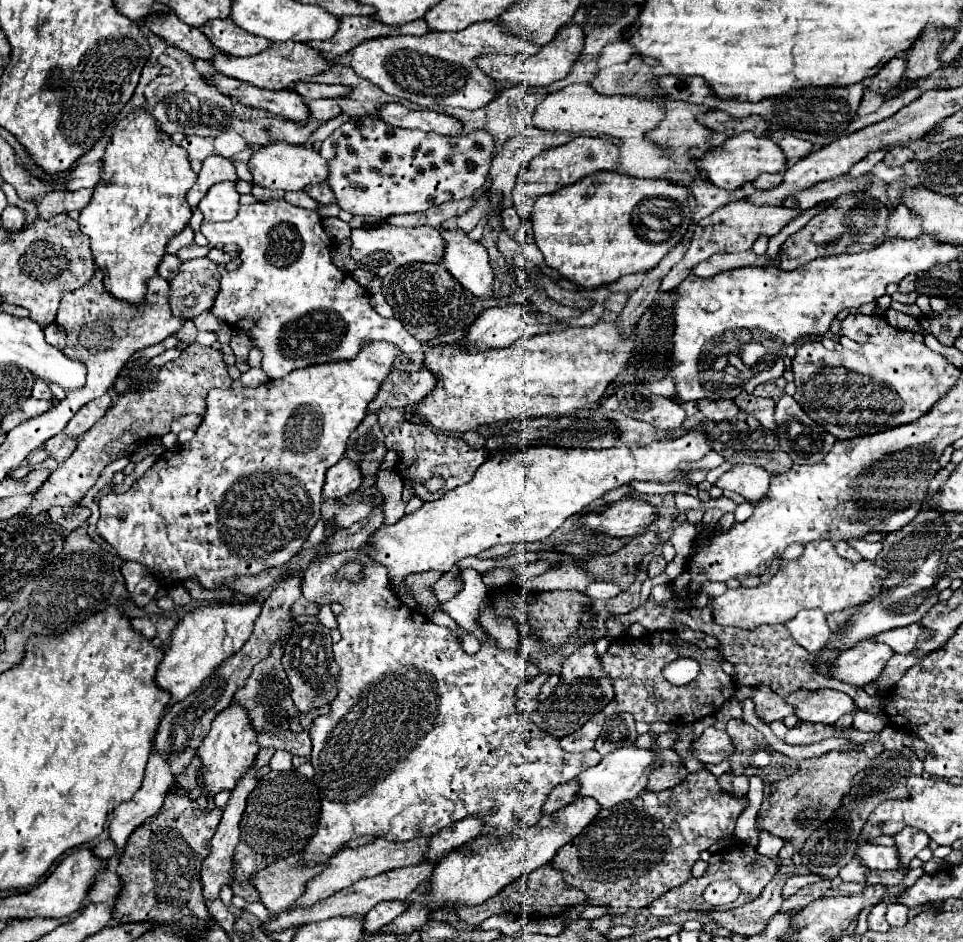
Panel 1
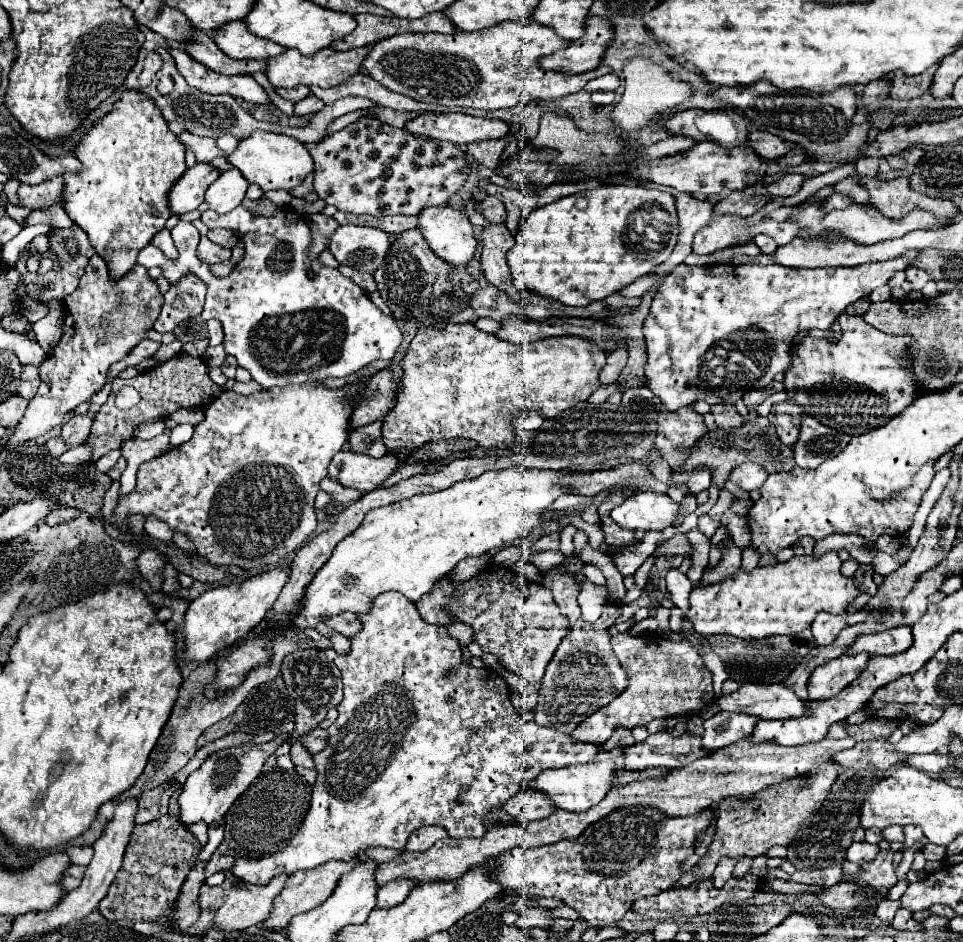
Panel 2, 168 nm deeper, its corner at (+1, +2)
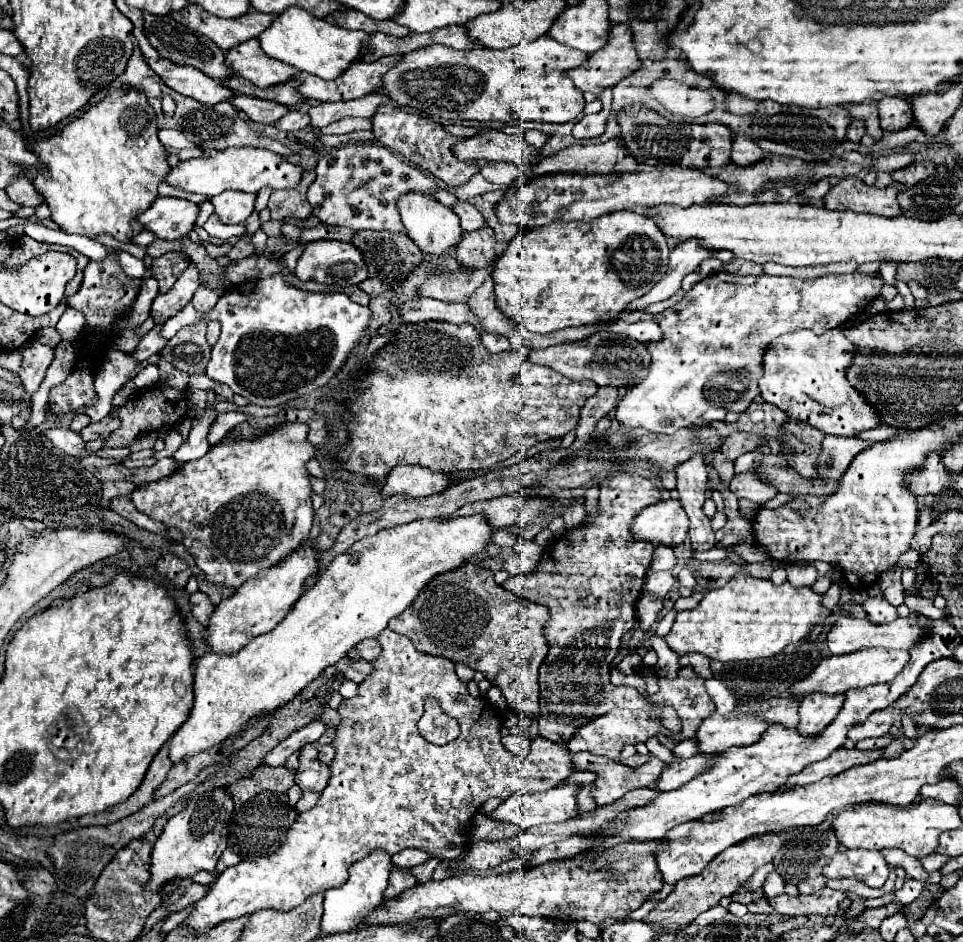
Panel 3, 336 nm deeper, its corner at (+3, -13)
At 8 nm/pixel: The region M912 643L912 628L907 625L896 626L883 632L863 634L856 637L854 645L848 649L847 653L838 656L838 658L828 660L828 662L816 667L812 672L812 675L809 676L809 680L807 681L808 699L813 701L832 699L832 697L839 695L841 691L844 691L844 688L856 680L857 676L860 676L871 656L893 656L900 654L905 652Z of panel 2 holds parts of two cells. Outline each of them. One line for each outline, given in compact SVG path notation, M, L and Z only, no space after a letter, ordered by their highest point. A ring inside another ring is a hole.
M896 626L883 632L863 634L856 637L854 645L848 649L851 655L869 652L869 655L893 656L905 652L913 643L911 626Z
M847 652L816 667L807 681L808 699L820 701L839 695L860 676L870 658L869 652L859 652L855 655Z

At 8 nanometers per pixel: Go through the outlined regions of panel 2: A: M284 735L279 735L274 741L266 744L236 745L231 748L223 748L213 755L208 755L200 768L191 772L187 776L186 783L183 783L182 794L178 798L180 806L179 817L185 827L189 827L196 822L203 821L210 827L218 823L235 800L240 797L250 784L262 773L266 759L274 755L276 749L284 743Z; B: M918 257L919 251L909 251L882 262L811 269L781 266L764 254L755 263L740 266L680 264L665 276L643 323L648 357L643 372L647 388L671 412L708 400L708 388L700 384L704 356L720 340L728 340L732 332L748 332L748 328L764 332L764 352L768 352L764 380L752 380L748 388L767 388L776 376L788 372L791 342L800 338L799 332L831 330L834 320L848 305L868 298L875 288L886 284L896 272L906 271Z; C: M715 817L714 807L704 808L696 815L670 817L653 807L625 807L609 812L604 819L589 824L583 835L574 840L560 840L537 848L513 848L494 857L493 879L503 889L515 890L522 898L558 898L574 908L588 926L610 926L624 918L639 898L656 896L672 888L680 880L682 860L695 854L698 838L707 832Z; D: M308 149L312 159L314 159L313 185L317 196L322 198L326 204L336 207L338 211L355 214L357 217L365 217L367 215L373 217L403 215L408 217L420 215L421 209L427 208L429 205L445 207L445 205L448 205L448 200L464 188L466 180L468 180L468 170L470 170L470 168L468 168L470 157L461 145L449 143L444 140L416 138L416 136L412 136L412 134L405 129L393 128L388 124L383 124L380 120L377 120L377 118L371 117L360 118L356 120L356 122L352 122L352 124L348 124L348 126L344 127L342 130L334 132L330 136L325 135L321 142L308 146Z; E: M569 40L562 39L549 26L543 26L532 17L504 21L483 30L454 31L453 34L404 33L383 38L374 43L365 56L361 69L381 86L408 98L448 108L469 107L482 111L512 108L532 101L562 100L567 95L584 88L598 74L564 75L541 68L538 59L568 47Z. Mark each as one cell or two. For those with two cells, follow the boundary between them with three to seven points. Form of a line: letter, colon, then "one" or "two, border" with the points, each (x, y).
A: one
B: one
C: one
D: one
E: one

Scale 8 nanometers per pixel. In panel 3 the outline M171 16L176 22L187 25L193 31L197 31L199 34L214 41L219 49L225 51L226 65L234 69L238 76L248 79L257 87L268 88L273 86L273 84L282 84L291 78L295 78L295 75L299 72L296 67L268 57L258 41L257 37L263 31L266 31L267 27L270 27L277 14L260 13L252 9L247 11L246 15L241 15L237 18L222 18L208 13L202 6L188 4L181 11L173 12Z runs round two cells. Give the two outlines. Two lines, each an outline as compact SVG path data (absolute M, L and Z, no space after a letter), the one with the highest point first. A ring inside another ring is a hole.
M188 4L181 11L171 14L174 20L216 43L222 51L229 51L248 39L260 36L273 23L277 14L250 10L237 18L216 17L202 6Z
M258 38L248 39L225 52L226 65L234 69L238 76L248 79L253 85L268 88L295 78L299 69L271 59L264 53Z

